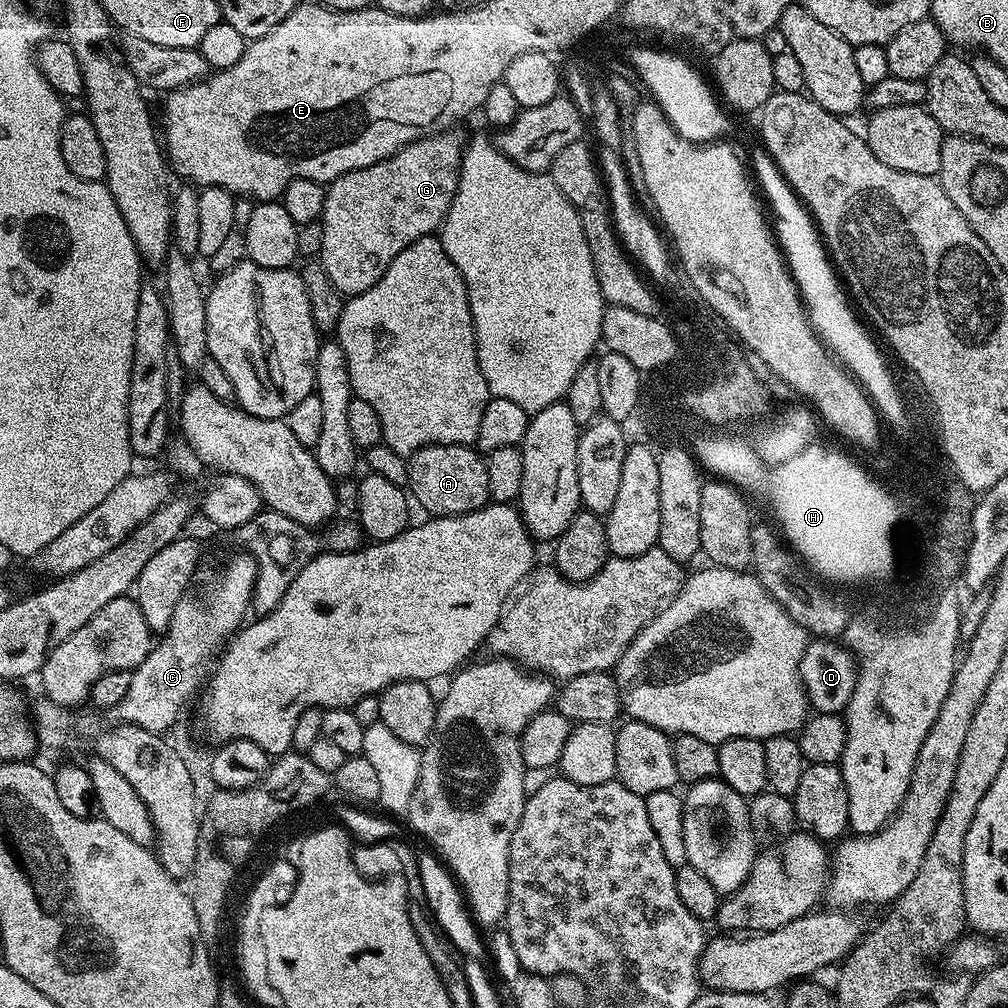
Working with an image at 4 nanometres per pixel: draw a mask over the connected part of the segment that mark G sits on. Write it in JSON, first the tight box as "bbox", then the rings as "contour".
{"bbox":[318,130,465,297],"contour":[[[456,130],[434,132],[406,145],[374,166],[342,174],[327,185],[324,214],[319,221],[322,226],[322,250],[318,260],[340,293],[349,297],[370,290],[370,286],[383,278],[390,262],[394,262],[406,246],[418,242],[418,238],[433,235],[443,225],[458,190],[460,162],[464,158],[465,147],[465,137],[460,137]]]}

